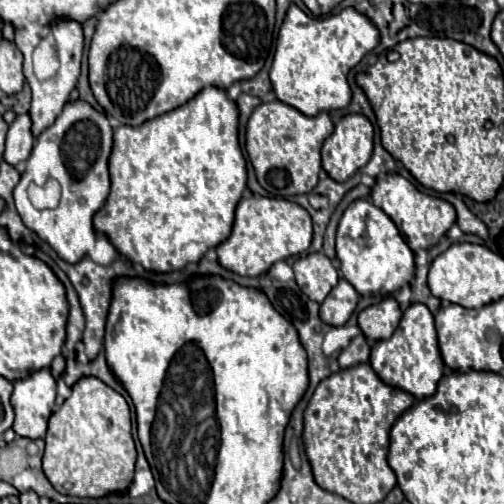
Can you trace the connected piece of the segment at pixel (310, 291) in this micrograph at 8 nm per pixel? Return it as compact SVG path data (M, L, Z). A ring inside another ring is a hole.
M306 254L294 262L296 284L314 302L322 302L338 282L338 272L326 254Z

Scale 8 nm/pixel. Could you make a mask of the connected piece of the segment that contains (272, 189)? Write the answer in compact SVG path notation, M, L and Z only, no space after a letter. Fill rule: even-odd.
M280 100L256 106L246 124L246 152L254 166L258 184L276 198L312 192L318 184L320 148L332 130L334 124L326 112L320 112L318 116L304 116Z

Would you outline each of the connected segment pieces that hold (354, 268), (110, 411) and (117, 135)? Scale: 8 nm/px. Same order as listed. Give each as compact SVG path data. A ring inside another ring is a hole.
M370 200L352 202L336 232L336 254L342 276L356 288L358 294L388 296L400 290L414 278L414 254L400 236L396 224Z
M82 378L72 386L70 398L56 410L48 424L42 468L50 484L68 496L104 498L126 492L136 464L136 448L130 434L128 402L98 378Z
M208 86L202 92L198 92L184 106L180 106L168 114L156 116L138 128L120 126L118 130L114 130L114 146L112 146L112 154L108 160L108 168L110 168L110 196L106 200L106 206L94 216L94 230L106 234L106 238L110 238L110 242L114 244L114 248L122 256L126 256L132 262L142 264L144 270L150 270L150 272L172 272L172 270L182 270L190 262L200 262L202 256L206 254L206 250L216 248L220 242L224 242L230 236L230 230L234 224L234 210L236 210L236 204L242 198L242 192L246 188L246 160L244 160L242 150L238 146L238 110L236 110L236 104L232 100L228 100L224 90Z

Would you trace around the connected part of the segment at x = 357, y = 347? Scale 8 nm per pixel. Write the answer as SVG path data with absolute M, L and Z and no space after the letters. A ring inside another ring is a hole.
M358 334L338 356L338 364L340 368L350 368L356 364L366 364L370 358L370 348L366 344L366 338L362 334Z

